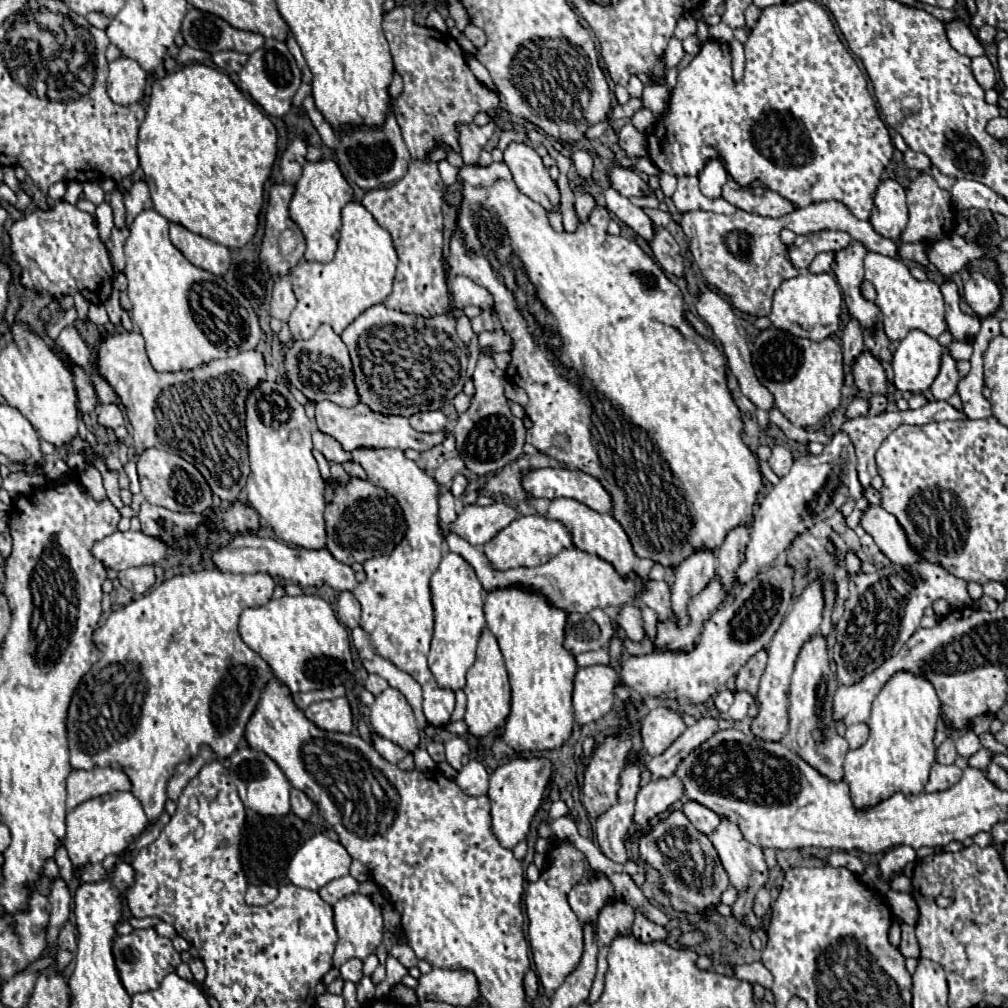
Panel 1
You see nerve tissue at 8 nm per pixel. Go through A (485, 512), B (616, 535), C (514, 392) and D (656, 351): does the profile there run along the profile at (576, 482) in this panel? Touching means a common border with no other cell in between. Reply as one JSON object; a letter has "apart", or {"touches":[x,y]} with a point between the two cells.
{"A":"apart","B":{"touches":[581,503]},"C":"apart","D":{"touches":[596,479]}}

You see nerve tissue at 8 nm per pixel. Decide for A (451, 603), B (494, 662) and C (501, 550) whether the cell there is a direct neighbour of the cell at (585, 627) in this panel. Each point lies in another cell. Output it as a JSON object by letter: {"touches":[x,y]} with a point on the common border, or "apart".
{"A":"apart","B":"apart","C":"apart"}

